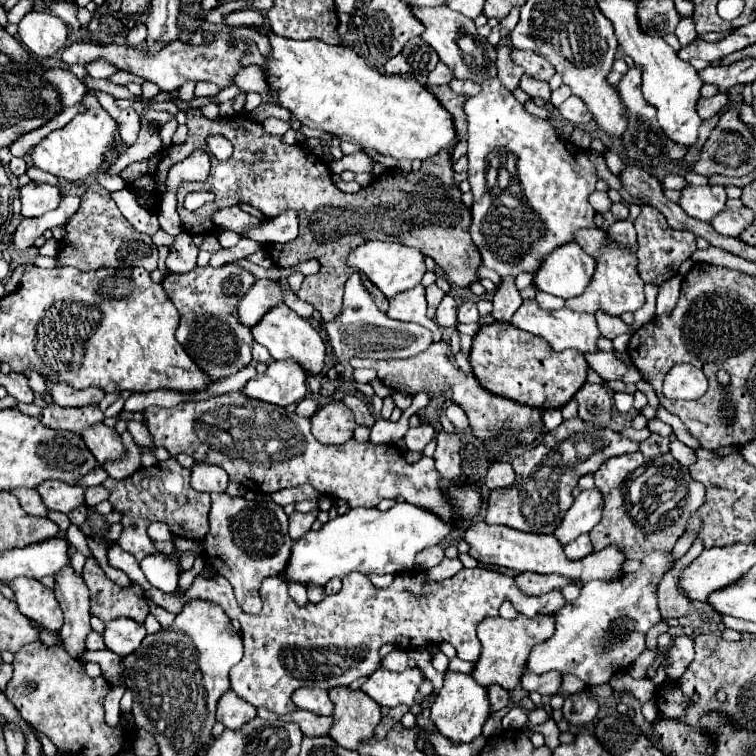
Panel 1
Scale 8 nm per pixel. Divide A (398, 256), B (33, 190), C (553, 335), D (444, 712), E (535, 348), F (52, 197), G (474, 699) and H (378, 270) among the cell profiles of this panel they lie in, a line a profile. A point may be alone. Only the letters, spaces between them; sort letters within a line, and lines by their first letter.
A H
B F
C
D G
E

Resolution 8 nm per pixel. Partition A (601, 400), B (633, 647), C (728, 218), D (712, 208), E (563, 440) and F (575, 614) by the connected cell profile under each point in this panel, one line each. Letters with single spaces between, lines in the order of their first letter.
A
B F
C
D
E

